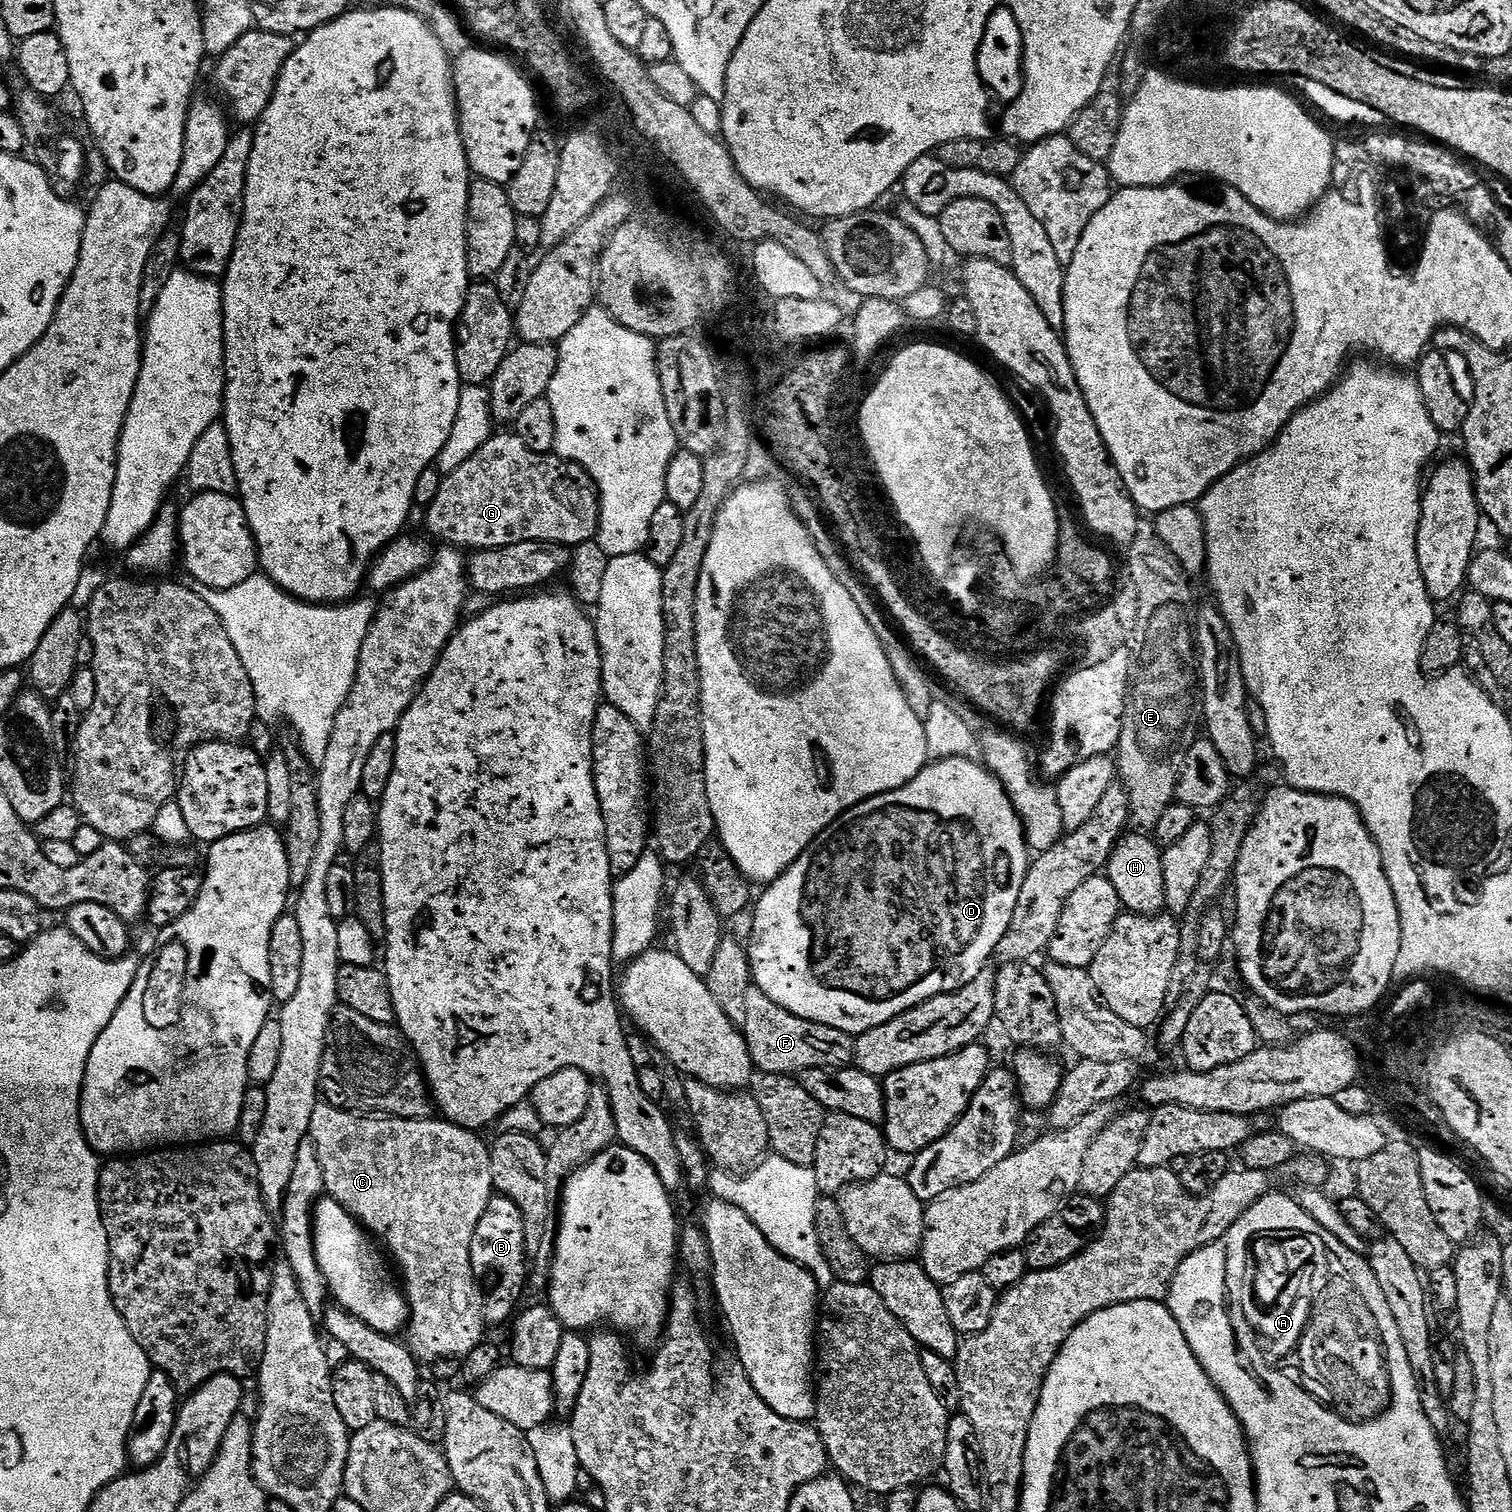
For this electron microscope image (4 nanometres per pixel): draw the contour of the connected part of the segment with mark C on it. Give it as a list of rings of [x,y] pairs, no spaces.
[[[327,1102],[317,1103],[308,1134],[318,1150],[318,1162],[322,1162],[325,1193],[371,1233],[400,1267],[410,1317],[406,1343],[412,1353],[424,1362],[456,1360],[470,1354],[474,1346],[485,1343],[485,1293],[476,1285],[478,1277],[470,1262],[470,1241],[474,1239],[478,1218],[482,1218],[494,1195],[489,1145],[483,1144],[473,1129],[459,1128],[451,1120],[373,1118],[368,1114],[345,1112]]]

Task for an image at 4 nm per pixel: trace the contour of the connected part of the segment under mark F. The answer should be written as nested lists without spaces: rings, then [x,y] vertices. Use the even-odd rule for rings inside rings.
[[[755,986],[746,994],[746,1022],[742,1031],[753,1065],[764,1074],[799,1074],[806,1068],[846,1068],[856,1058],[856,1041],[849,1032],[798,1018],[798,1014],[790,1014],[790,1010],[766,998]]]

